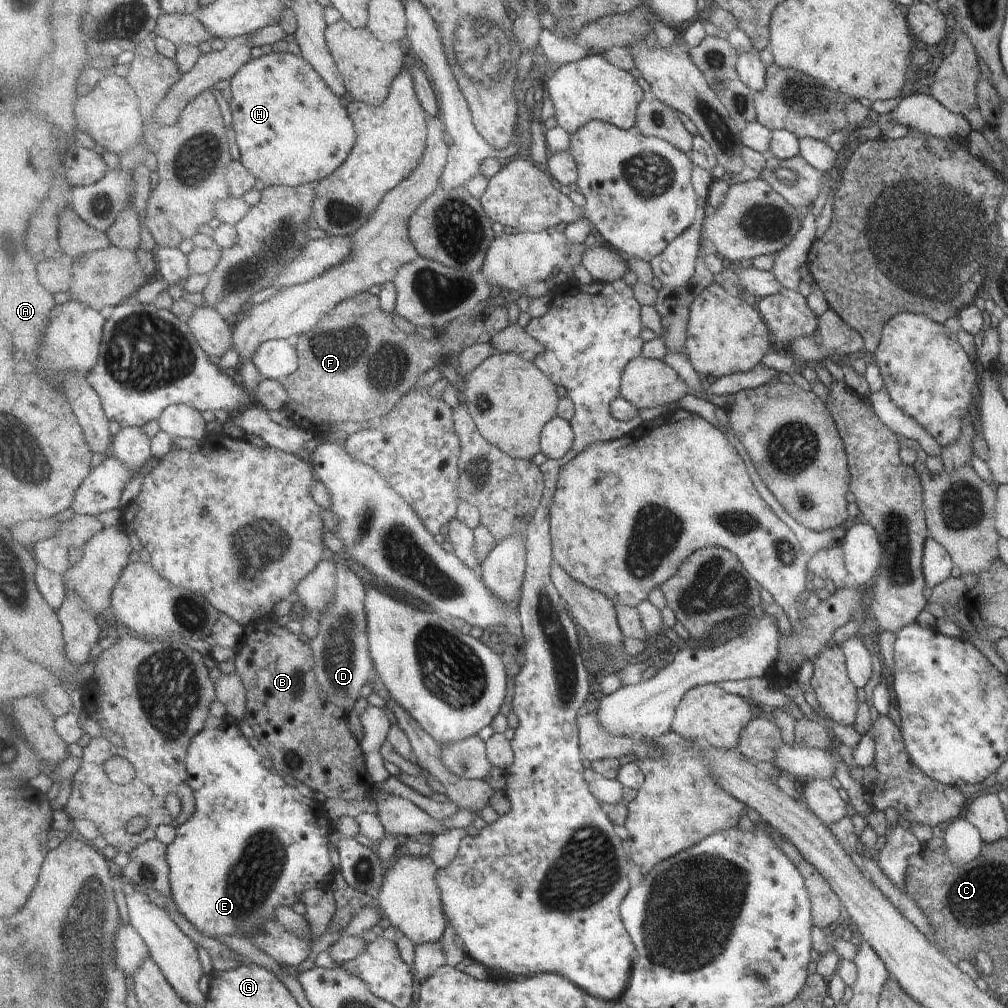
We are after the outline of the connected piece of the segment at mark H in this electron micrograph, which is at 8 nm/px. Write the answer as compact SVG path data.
M273 52L253 58L230 80L230 85L232 99L229 104L240 162L266 186L298 188L324 180L337 172L354 150L357 131L346 109L346 102L339 99L302 55Z

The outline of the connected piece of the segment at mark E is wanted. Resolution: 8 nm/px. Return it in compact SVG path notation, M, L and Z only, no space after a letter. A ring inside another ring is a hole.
M225 716L217 728L205 728L191 740L190 751L187 754L186 768L190 774L188 784L195 792L196 810L189 821L176 828L176 838L173 844L167 848L167 860L170 868L170 886L173 890L173 905L207 938L220 938L223 936L246 937L251 939L255 936L265 922L276 919L275 910L279 906L292 908L297 902L304 899L299 898L305 890L321 891L330 889L334 885L335 866L331 862L329 854L329 835L335 832L335 826L326 814L323 803L313 798L305 798L296 786L288 784L278 773L273 774L263 766L263 758L257 754L257 750L251 746L251 742L245 738L240 726L231 716Z

